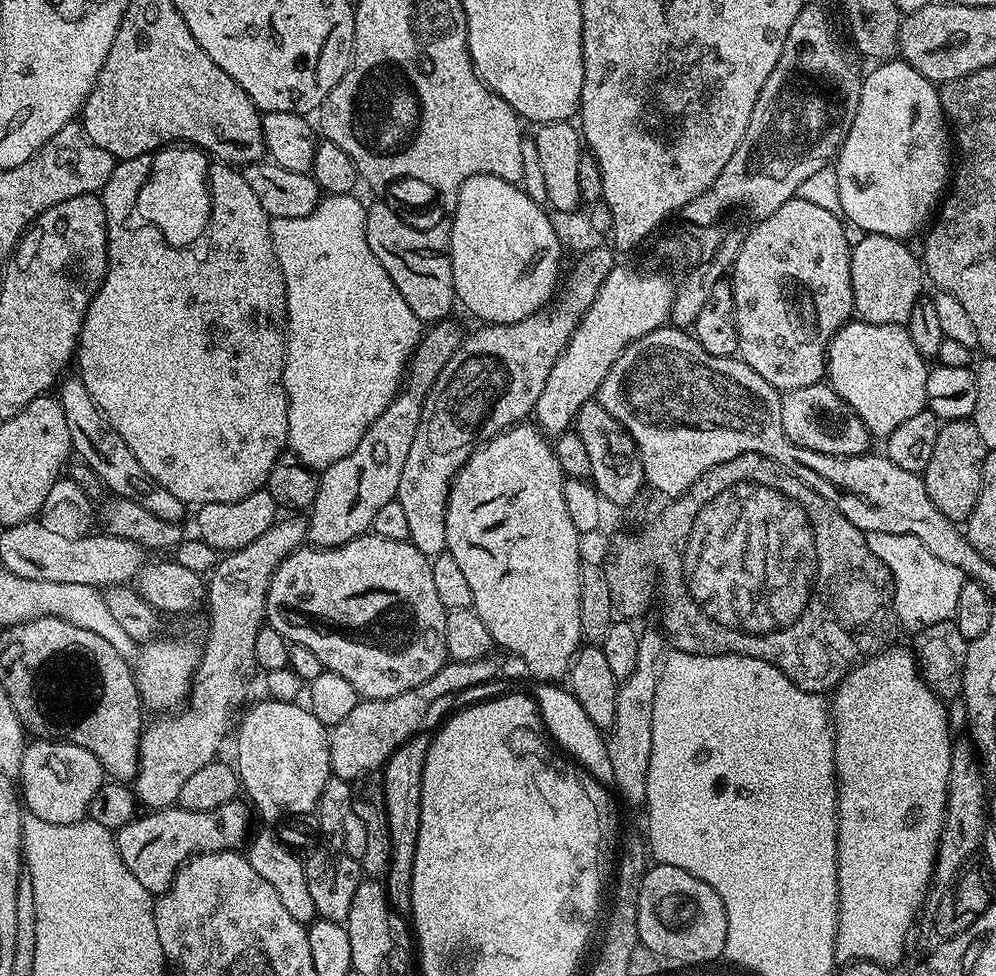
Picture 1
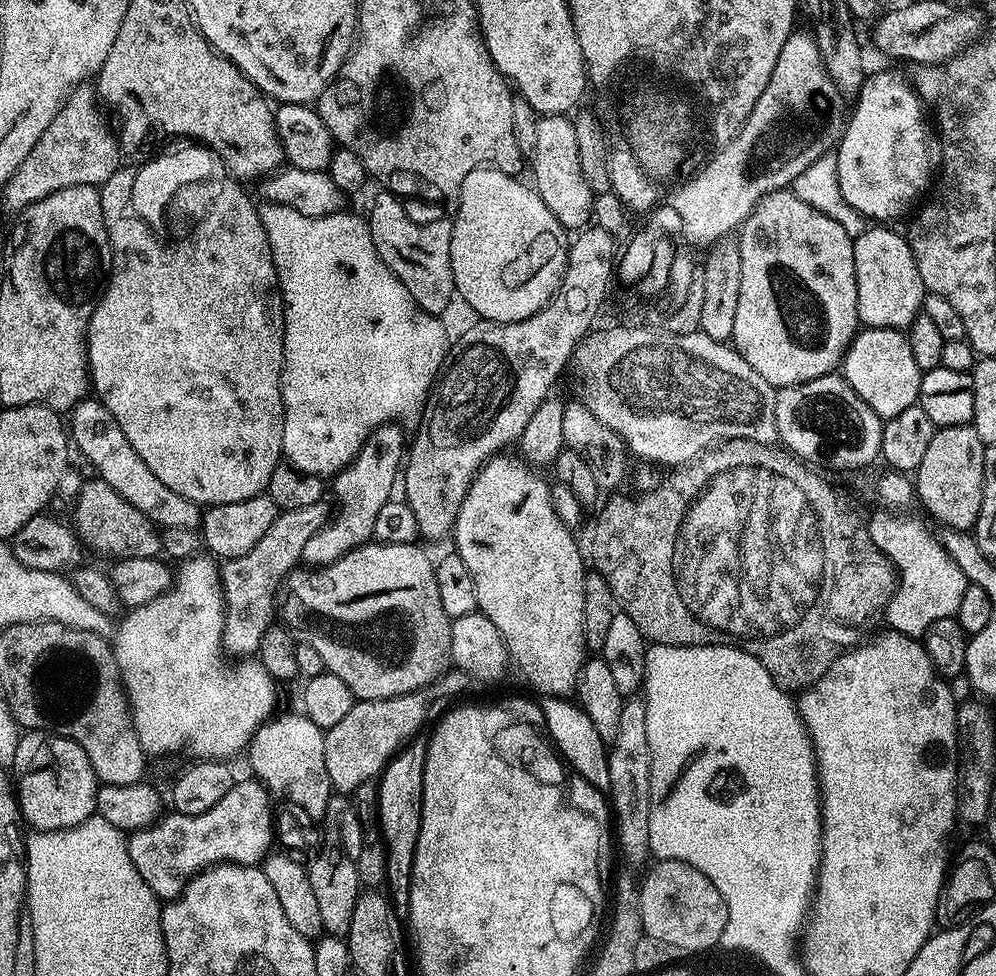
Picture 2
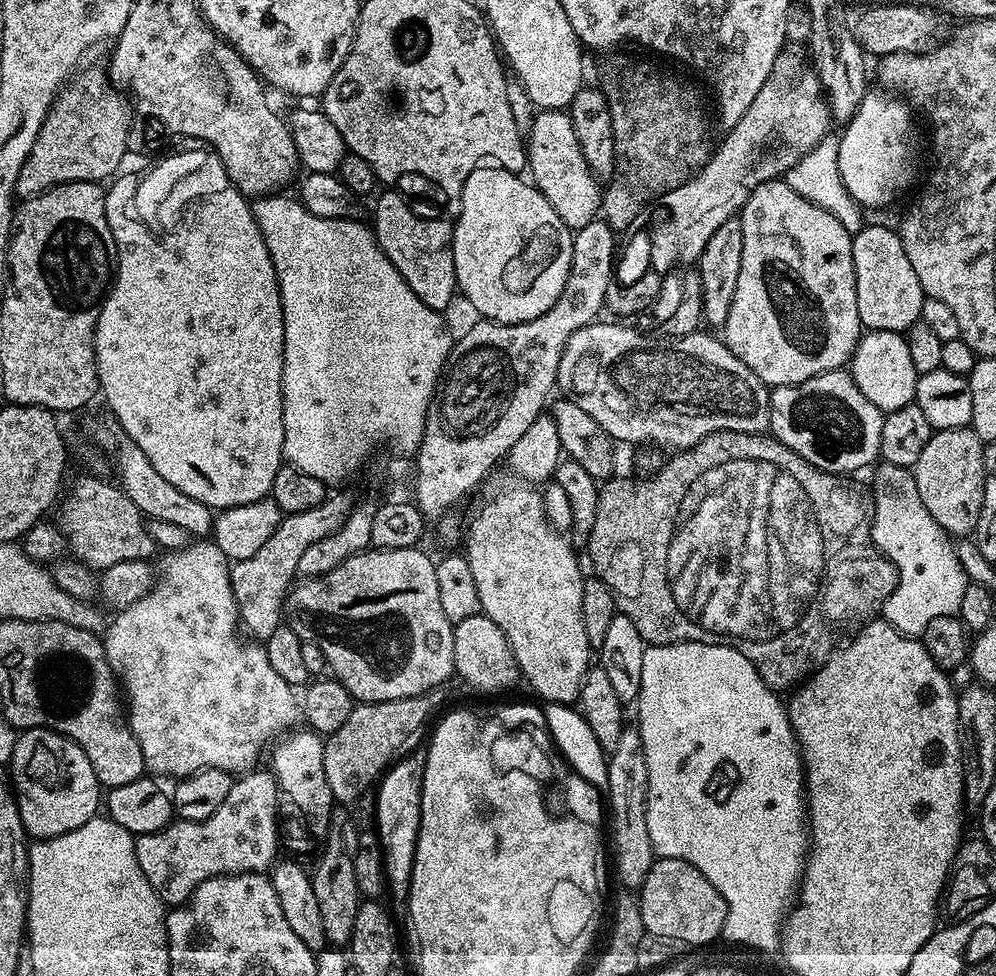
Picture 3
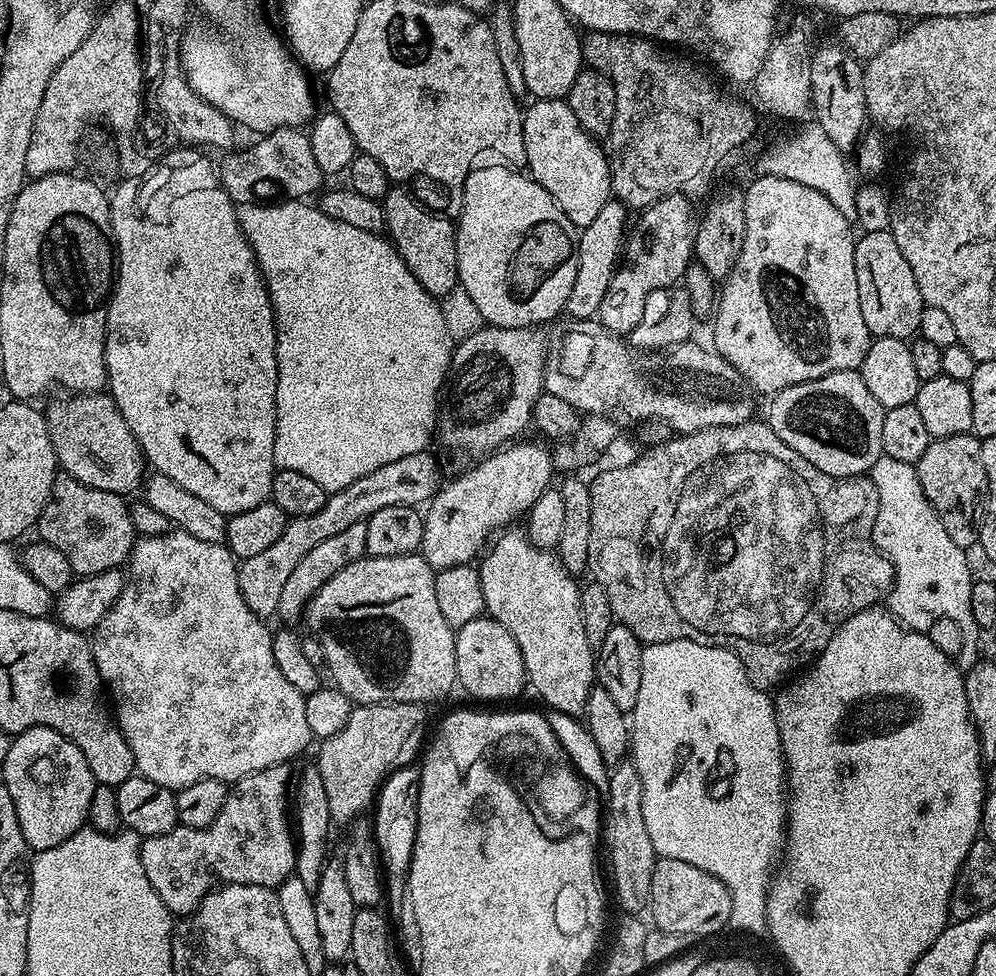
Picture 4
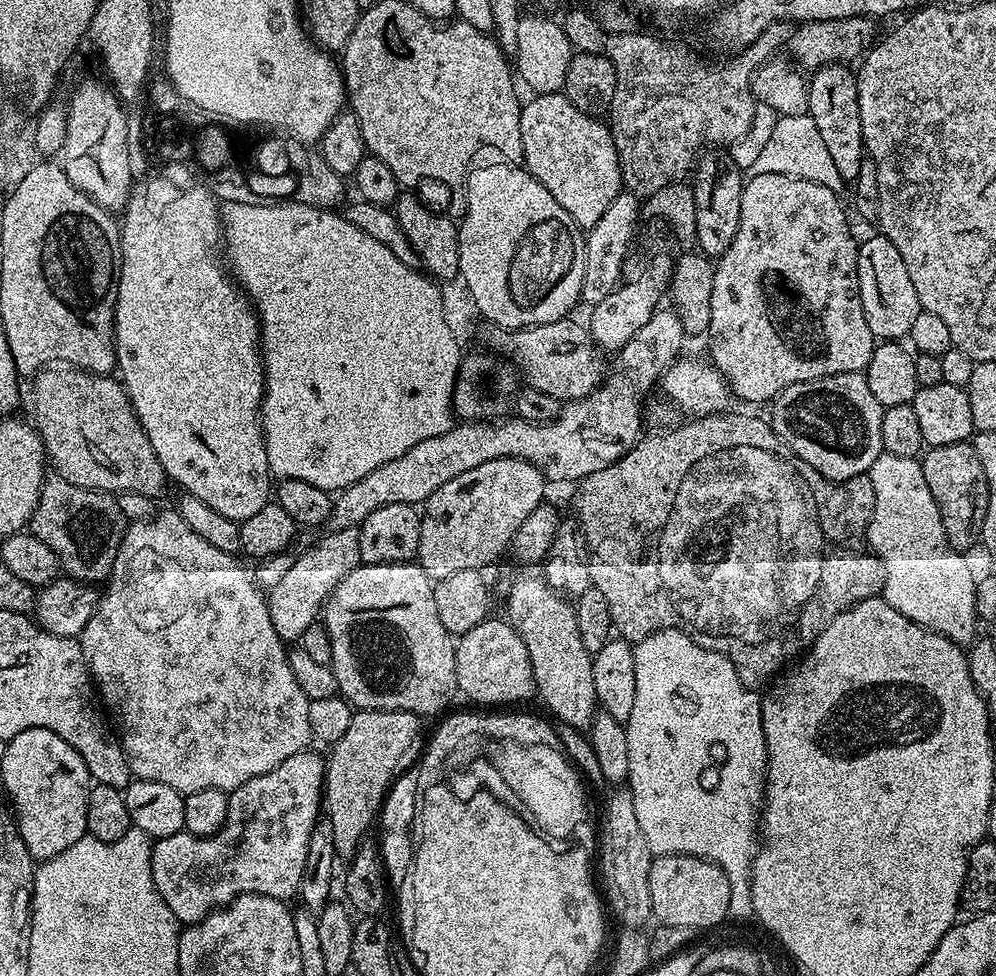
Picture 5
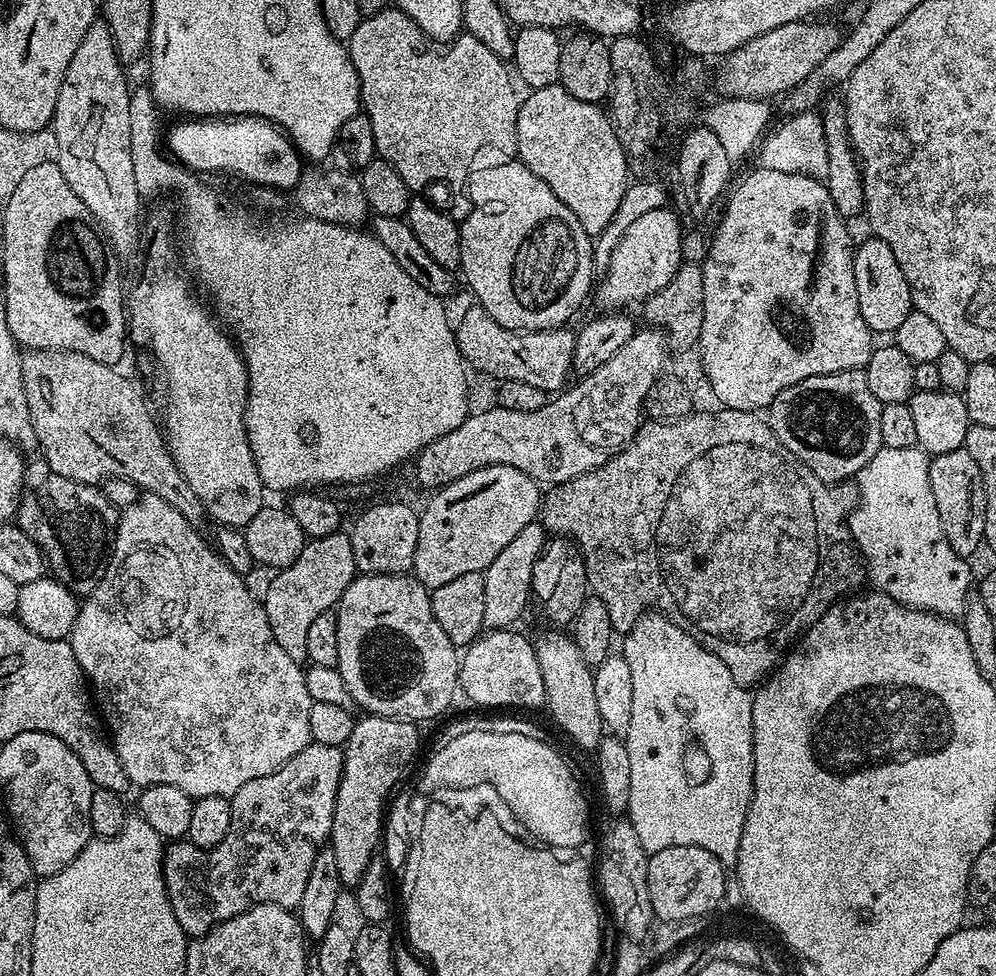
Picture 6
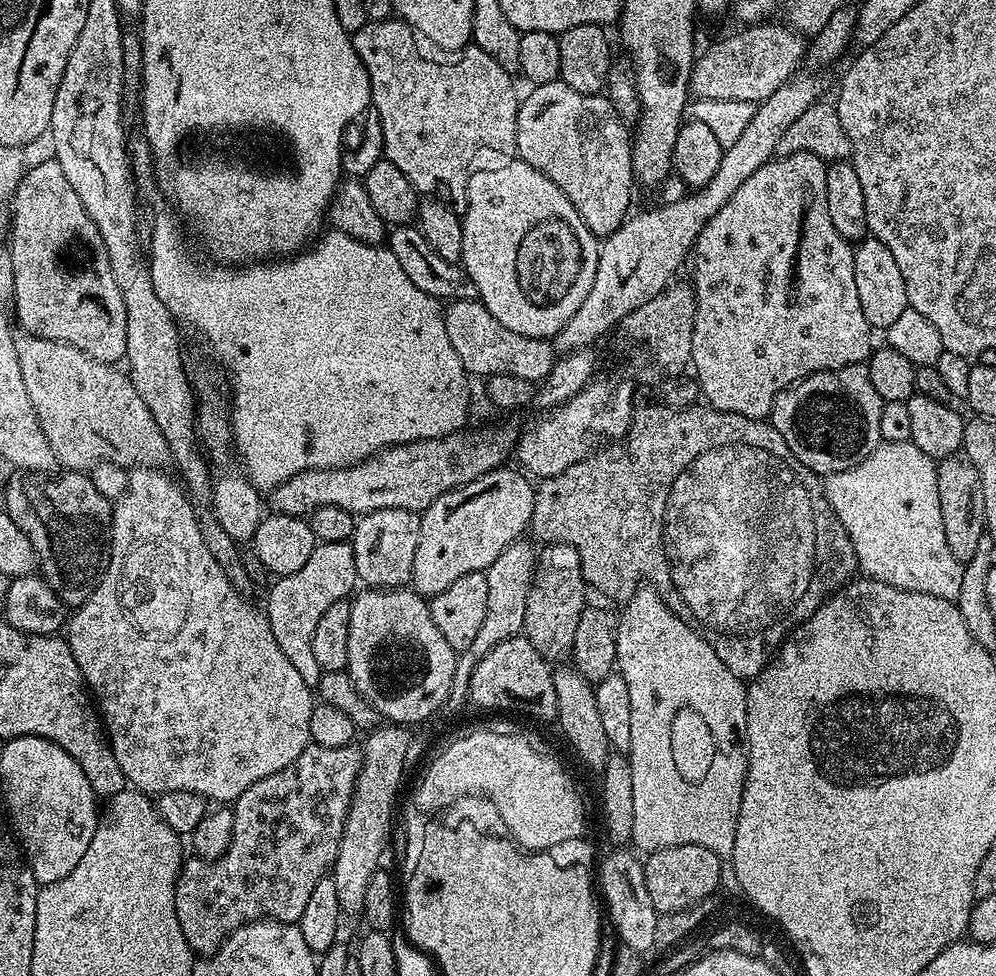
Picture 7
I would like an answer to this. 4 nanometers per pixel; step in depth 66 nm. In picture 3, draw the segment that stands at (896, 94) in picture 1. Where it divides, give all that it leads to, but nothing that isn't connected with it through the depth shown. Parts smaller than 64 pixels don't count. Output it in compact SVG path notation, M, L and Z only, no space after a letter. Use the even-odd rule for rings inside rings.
M879 91L864 93L856 113L843 127L844 137L838 140L838 170L842 174L842 182L856 203L865 209L884 208L894 203L896 195L906 191L916 180L916 124L912 121L913 109L891 91Z

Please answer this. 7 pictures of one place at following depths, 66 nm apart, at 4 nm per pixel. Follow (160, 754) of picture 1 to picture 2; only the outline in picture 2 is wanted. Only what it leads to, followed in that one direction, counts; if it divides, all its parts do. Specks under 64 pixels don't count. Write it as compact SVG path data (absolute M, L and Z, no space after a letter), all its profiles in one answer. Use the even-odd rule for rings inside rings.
M321 502L314 506L301 506L298 510L286 510L280 512L275 518L270 530L262 534L262 539L255 544L242 558L223 561L220 568L220 586L224 589L224 639L222 648L225 653L232 656L248 656L259 653L262 634L273 627L275 617L278 612L278 593L281 591L284 580L289 572L301 563L304 555L306 542L310 542L310 537L318 532L325 521L329 519L330 508L327 503Z

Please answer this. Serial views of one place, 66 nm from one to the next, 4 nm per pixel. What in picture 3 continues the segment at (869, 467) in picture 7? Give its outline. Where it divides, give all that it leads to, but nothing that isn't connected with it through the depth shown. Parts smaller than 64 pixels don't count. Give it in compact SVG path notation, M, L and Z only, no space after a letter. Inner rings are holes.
M881 463L876 472L876 508L872 512L872 540L890 563L896 567L896 589L887 593L882 604L882 616L890 626L897 628L903 636L923 637L923 632L932 623L943 621L945 616L955 616L962 606L962 594L970 583L958 562L953 541L931 517L930 511L922 504L915 488L915 478L909 469L893 464Z

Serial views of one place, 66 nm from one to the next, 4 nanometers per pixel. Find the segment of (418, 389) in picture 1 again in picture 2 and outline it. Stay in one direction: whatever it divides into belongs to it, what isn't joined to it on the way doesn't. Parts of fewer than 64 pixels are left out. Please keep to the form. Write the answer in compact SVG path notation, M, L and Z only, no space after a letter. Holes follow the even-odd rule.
M393 422L391 424L383 424L380 428L375 428L371 434L368 435L368 440L362 446L362 450L358 453L351 462L347 464L347 466L342 469L340 472L336 473L334 479L330 484L330 492L336 495L336 508L334 504L334 511L331 513L329 519L327 519L320 527L318 532L310 537L310 542L306 542L306 546L304 547L304 555L302 557L303 563L308 566L323 566L325 564L333 564L338 558L342 558L347 552L350 550L354 550L355 548L361 548L364 544L369 543L374 537L374 522L378 519L379 512L382 511L382 506L386 506L386 502L388 500L393 499L394 492L392 492L392 487L397 487L398 477L402 472L402 465L406 459L406 436L404 440L404 432L399 428L400 424Z

